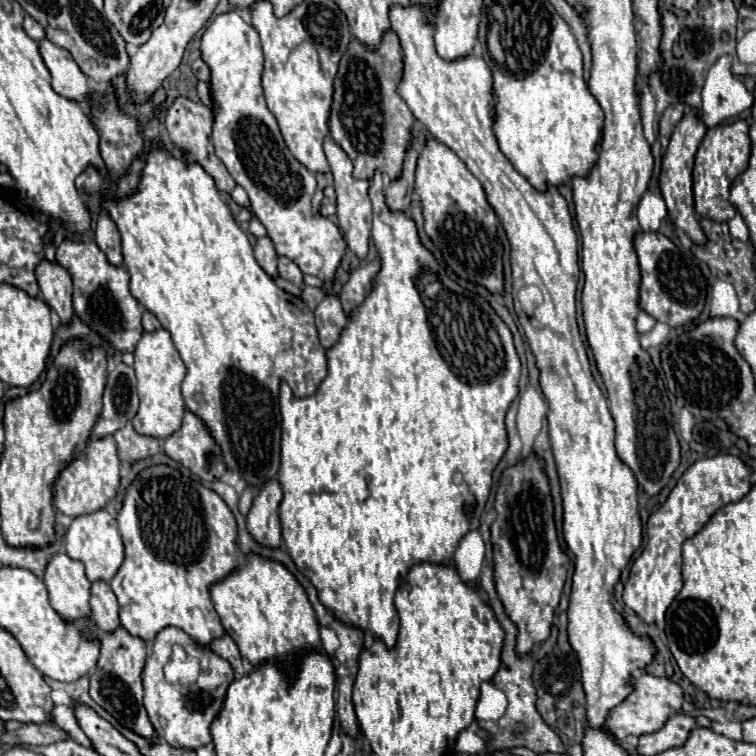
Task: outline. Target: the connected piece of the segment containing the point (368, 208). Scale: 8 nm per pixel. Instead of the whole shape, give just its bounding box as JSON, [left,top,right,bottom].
[324,135,372,259]

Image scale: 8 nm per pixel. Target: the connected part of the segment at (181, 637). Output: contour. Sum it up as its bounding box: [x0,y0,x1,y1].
[142,627,234,749]

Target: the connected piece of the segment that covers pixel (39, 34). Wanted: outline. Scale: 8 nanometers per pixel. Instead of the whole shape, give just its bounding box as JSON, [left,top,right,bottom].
[24,15,46,41]

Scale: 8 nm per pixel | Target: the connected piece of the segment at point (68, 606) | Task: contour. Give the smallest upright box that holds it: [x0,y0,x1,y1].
[44,551,90,619]

